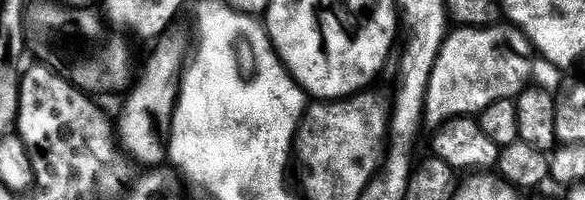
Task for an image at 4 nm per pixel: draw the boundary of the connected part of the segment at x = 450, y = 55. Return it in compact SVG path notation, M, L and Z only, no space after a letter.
M497 24L466 25L446 33L426 89L425 113L429 117L477 115L496 101L516 98L530 84L535 64L533 46L512 24Z

